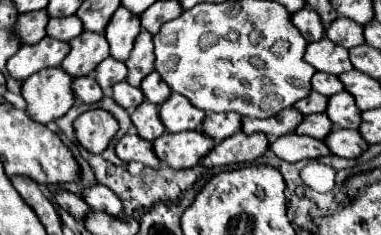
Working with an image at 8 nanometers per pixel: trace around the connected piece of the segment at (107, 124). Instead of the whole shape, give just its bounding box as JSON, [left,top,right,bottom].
[73,109,119,153]

